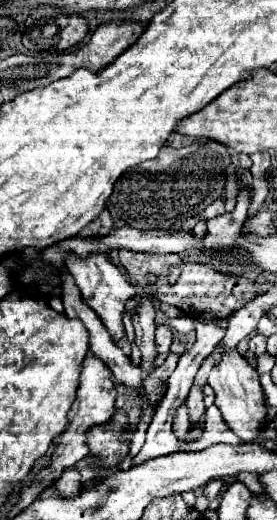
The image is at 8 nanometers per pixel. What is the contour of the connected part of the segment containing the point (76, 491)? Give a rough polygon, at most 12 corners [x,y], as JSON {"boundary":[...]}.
{"boundary":[[68,469],[56,481],[60,499],[80,495],[80,473]]}

